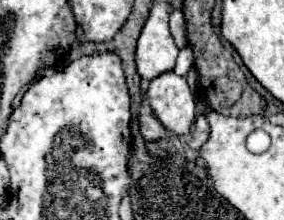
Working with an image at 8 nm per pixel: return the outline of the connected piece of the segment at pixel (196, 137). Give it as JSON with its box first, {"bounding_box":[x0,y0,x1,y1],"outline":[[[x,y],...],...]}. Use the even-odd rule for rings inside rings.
{"bounding_box":[189,115,209,149],"outline":[[[203,115],[197,117],[197,123],[195,123],[195,131],[191,135],[191,141],[189,141],[189,147],[191,149],[201,149],[209,139],[209,125],[207,125],[207,119]]]}

